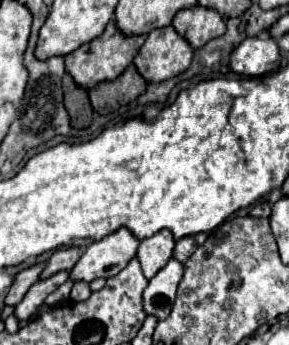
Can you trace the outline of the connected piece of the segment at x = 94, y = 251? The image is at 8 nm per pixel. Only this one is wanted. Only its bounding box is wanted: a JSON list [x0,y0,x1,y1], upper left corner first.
[71,227,141,283]

